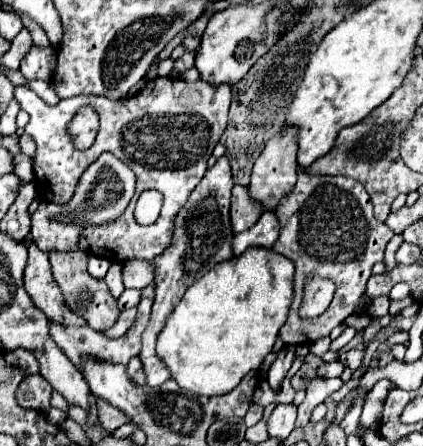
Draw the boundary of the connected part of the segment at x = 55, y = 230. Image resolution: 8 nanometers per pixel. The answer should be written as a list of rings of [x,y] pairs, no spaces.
[[[104,152],[96,162],[92,162],[86,172],[82,174],[74,196],[66,204],[54,204],[54,202],[42,202],[38,210],[32,214],[32,240],[34,244],[50,252],[74,252],[80,250],[80,238],[82,232],[88,226],[102,226],[106,222],[116,220],[126,206],[130,204],[136,188],[136,176],[134,172],[118,160],[114,154]]]

